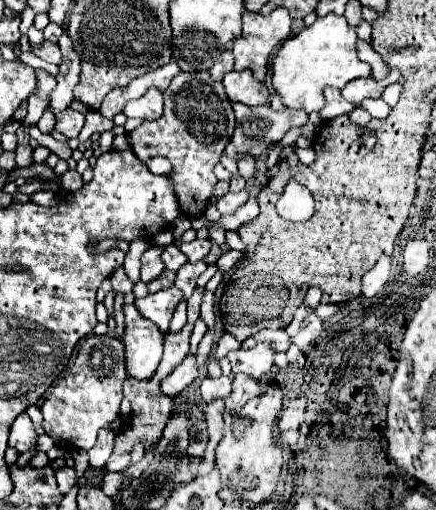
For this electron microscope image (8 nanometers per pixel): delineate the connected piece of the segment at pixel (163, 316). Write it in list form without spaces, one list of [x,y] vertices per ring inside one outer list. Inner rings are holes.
[[[171,286],[171,288],[165,288],[161,292],[155,292],[155,294],[149,294],[145,298],[135,300],[135,306],[141,312],[141,316],[155,322],[161,332],[167,332],[171,316],[175,312],[175,306],[181,300],[183,300],[181,290],[177,286]]]

